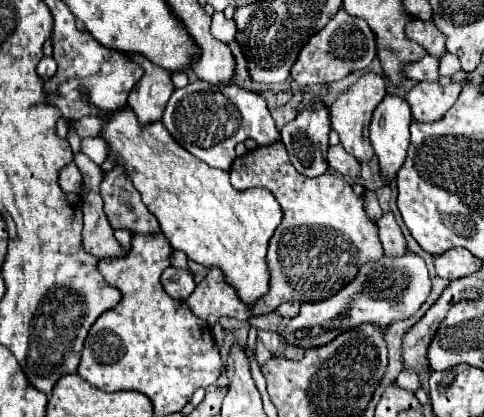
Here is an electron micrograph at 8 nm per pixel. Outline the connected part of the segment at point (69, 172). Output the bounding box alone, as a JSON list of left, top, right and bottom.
[59,162,83,192]

